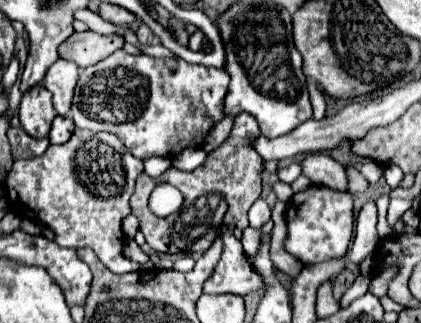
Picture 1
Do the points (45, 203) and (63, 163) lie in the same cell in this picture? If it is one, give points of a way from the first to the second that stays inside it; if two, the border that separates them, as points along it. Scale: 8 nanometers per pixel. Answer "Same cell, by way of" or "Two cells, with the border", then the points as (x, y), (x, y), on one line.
Same cell, by way of (49, 183)

